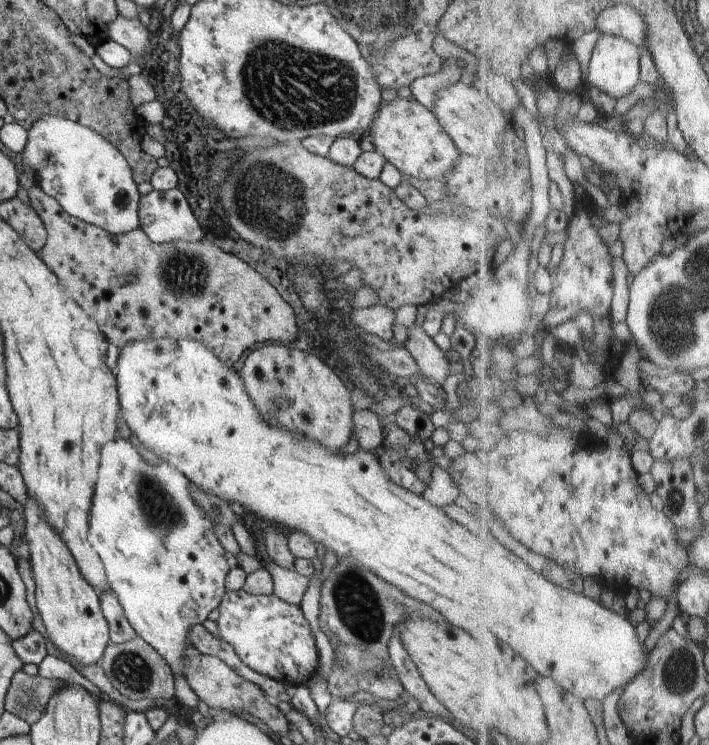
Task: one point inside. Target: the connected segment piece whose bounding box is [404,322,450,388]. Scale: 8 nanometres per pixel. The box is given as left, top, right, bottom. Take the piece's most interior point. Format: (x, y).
(431, 361)

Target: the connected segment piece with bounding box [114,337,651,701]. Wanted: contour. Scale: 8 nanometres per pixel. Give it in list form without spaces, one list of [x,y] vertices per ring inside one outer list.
[[[168,337],[132,340],[132,343],[127,344],[120,350],[114,372],[126,432],[128,434],[134,433],[134,436],[138,437],[143,446],[154,452],[159,458],[162,458],[173,472],[184,474],[192,484],[195,484],[198,488],[203,488],[204,492],[208,492],[208,494],[218,496],[220,500],[240,504],[245,512],[249,511],[259,518],[259,524],[275,524],[277,527],[283,528],[288,534],[294,531],[304,532],[304,536],[309,536],[316,546],[322,544],[326,550],[334,552],[338,559],[342,557],[350,558],[355,565],[363,566],[373,572],[376,574],[377,579],[384,580],[390,586],[395,586],[401,593],[408,595],[410,599],[421,600],[424,604],[432,606],[438,612],[440,618],[448,621],[452,626],[456,625],[456,628],[464,629],[464,632],[469,632],[472,636],[476,636],[476,632],[496,632],[502,640],[510,642],[524,658],[528,658],[528,662],[540,674],[554,677],[564,688],[579,696],[583,701],[590,700],[590,698],[604,701],[612,692],[616,692],[622,686],[629,685],[631,681],[636,680],[646,670],[648,660],[651,658],[651,652],[646,650],[646,644],[638,636],[638,628],[630,622],[628,615],[622,616],[622,614],[610,610],[610,607],[604,606],[604,603],[598,602],[598,600],[594,600],[594,598],[590,598],[586,594],[574,592],[570,588],[564,588],[564,586],[552,582],[545,574],[532,568],[524,558],[520,558],[516,552],[508,548],[493,533],[488,532],[488,538],[474,536],[476,534],[474,526],[468,532],[464,526],[458,524],[458,521],[450,520],[448,515],[444,514],[443,507],[433,505],[430,501],[424,499],[422,495],[414,494],[414,492],[394,484],[386,476],[379,458],[373,452],[366,452],[359,448],[352,454],[347,452],[342,454],[340,450],[334,451],[332,448],[320,446],[316,440],[306,440],[304,436],[293,435],[292,432],[288,432],[284,428],[272,426],[270,422],[266,422],[262,418],[260,412],[254,406],[254,402],[250,400],[246,380],[244,380],[243,376],[240,376],[239,372],[234,369],[228,368],[204,344],[192,339],[174,340],[174,338]]]

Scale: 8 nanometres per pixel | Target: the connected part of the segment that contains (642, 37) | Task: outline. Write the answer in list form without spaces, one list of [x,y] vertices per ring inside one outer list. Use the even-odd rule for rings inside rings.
[[[626,3],[609,8],[610,10],[606,10],[602,16],[598,16],[597,29],[605,35],[626,36],[645,48],[650,26],[642,16],[642,12]]]

